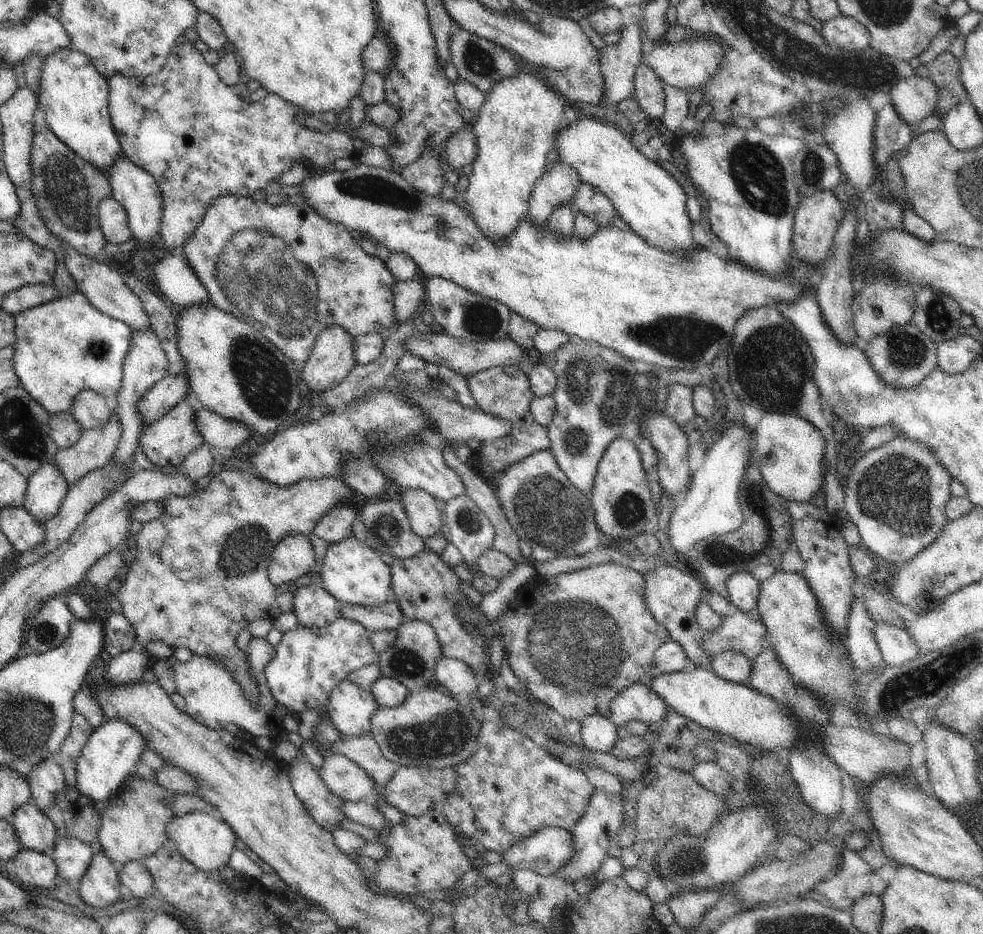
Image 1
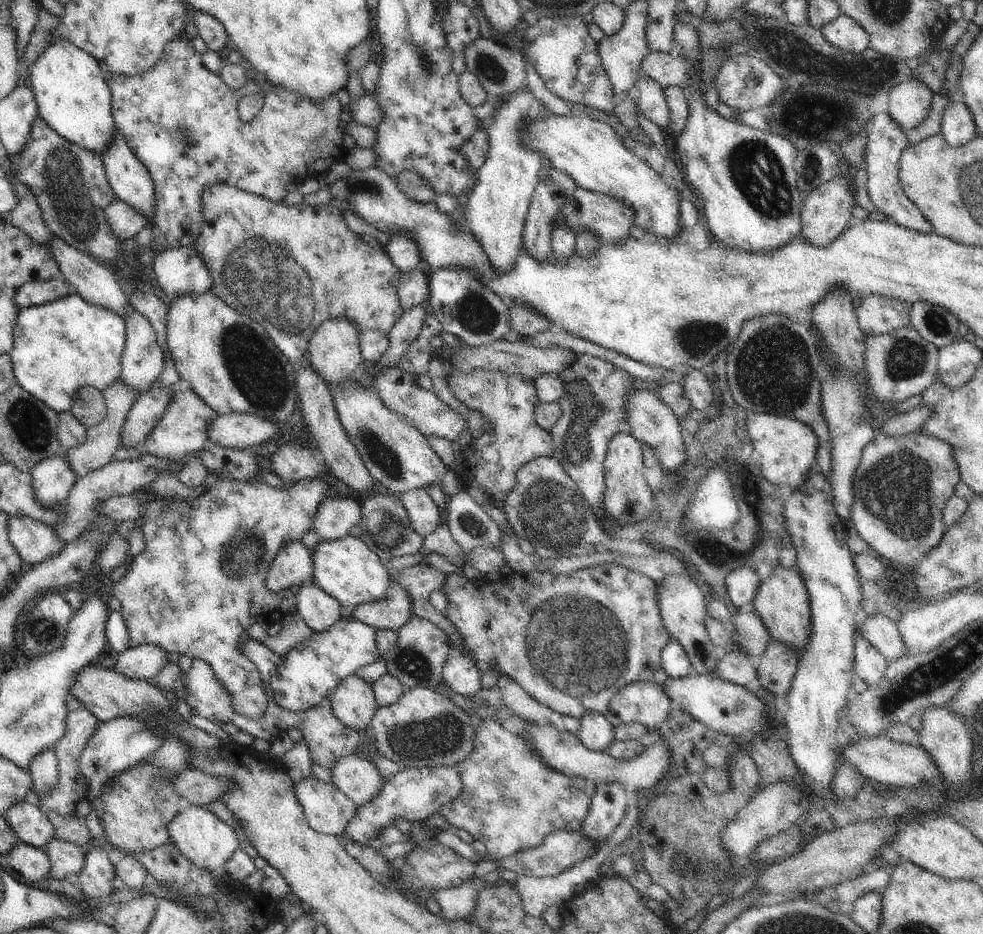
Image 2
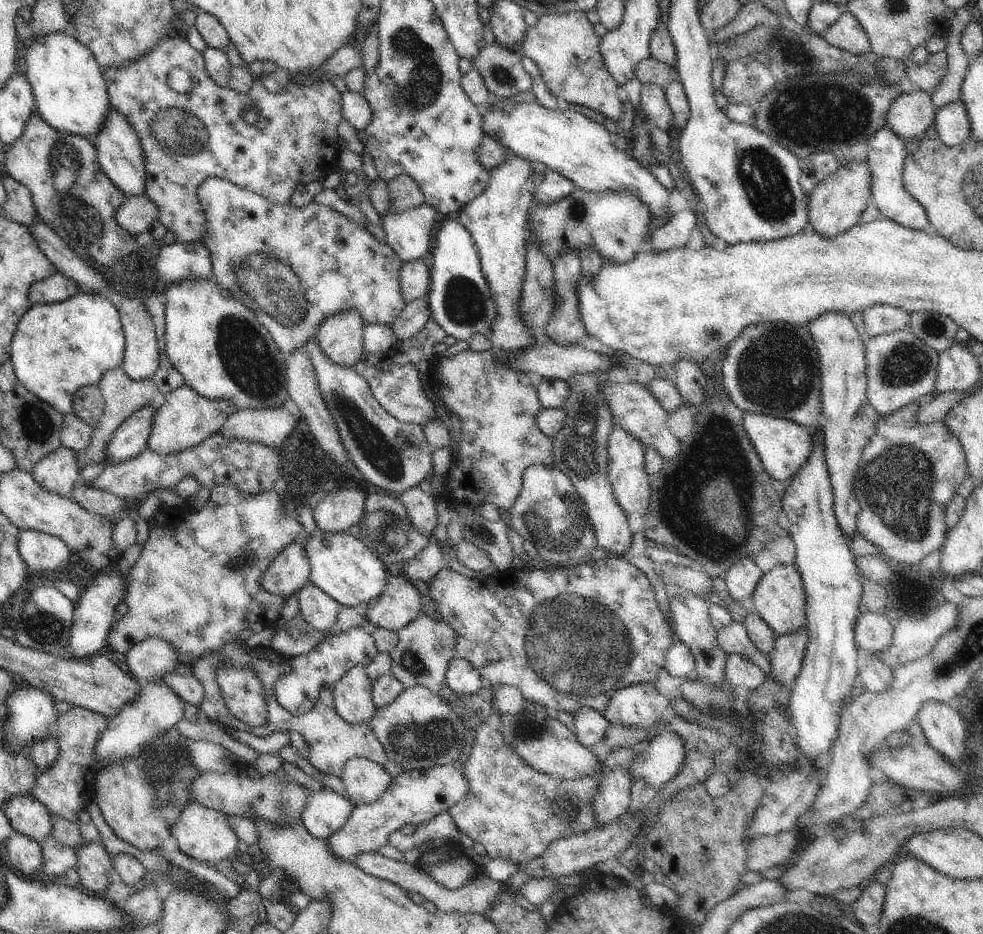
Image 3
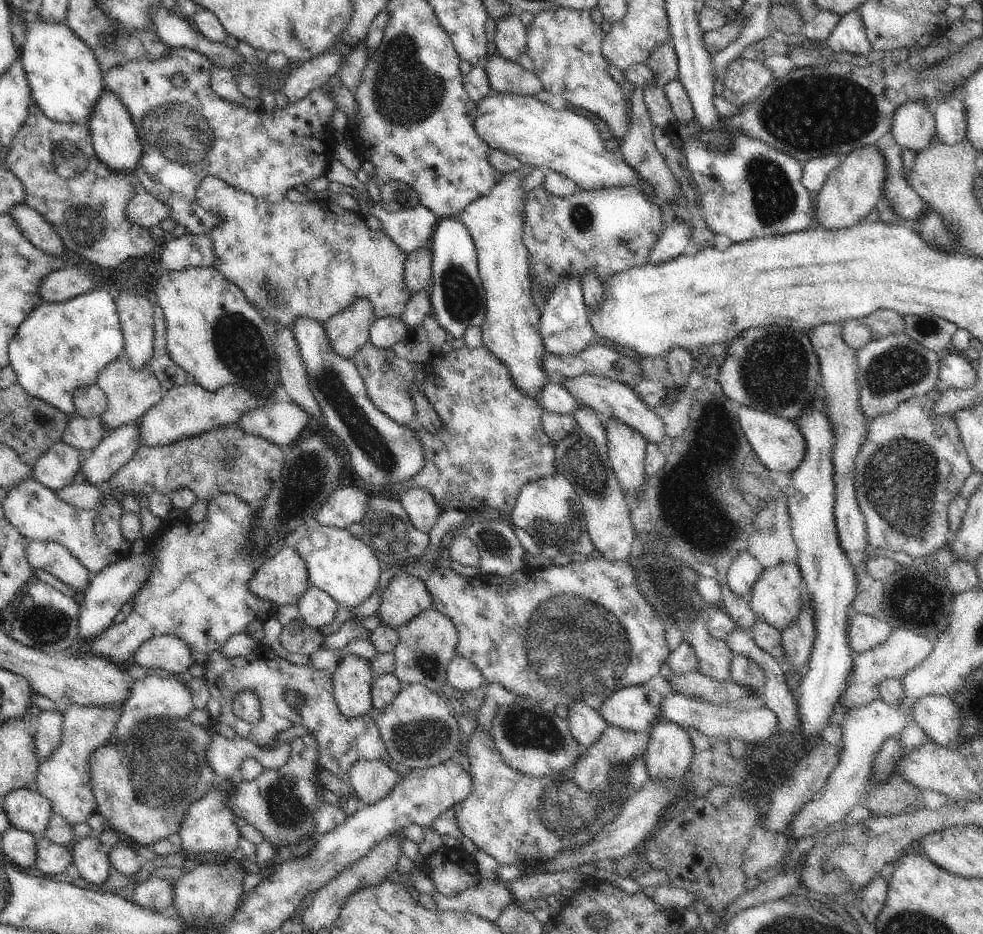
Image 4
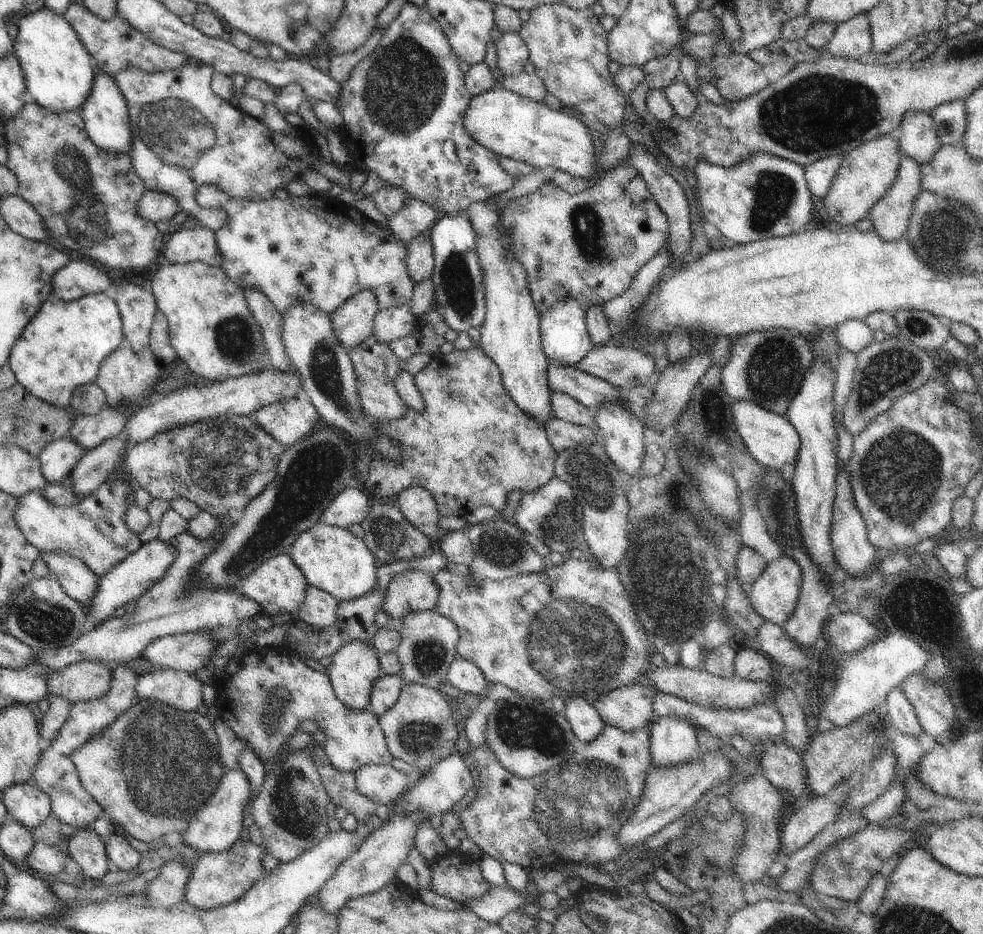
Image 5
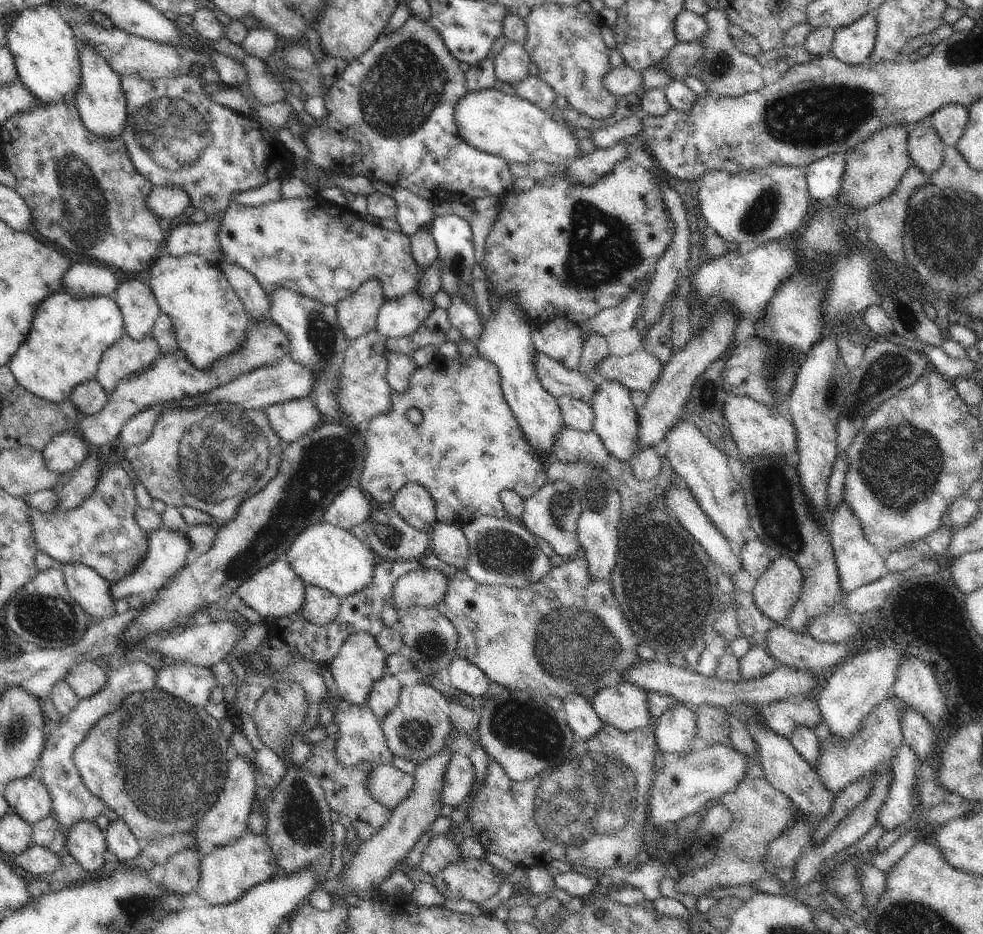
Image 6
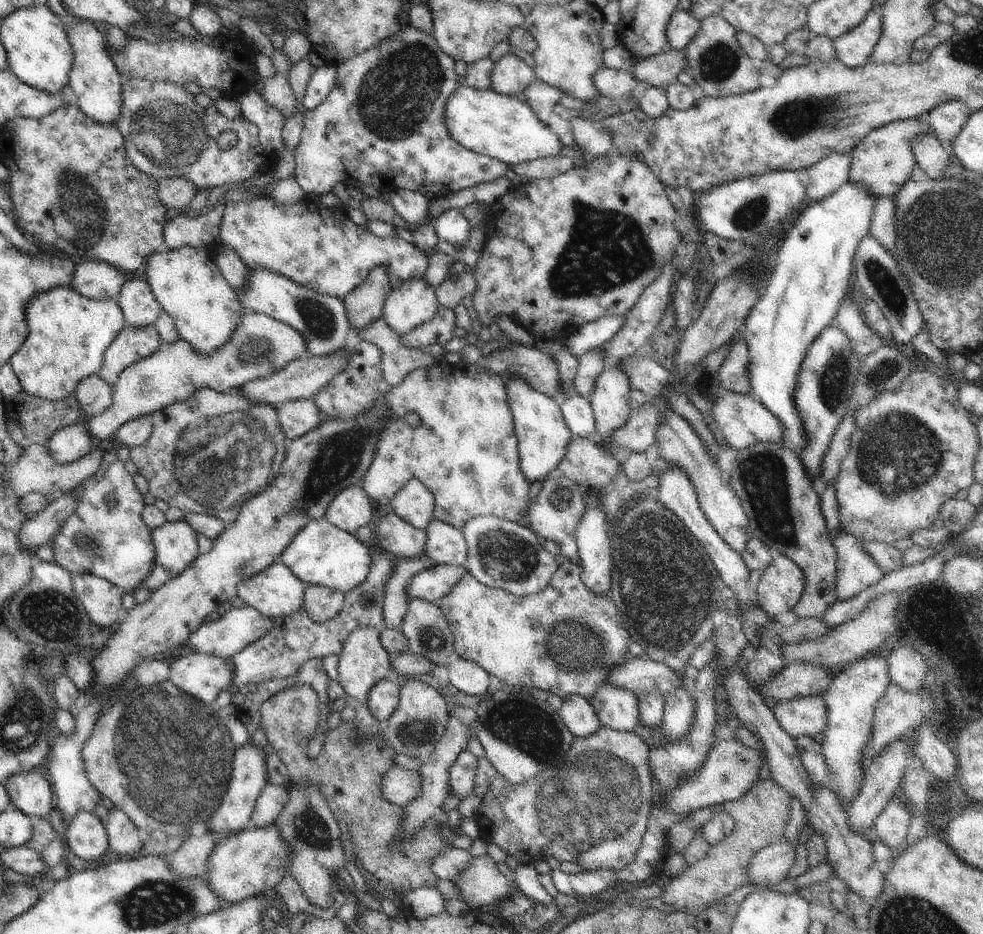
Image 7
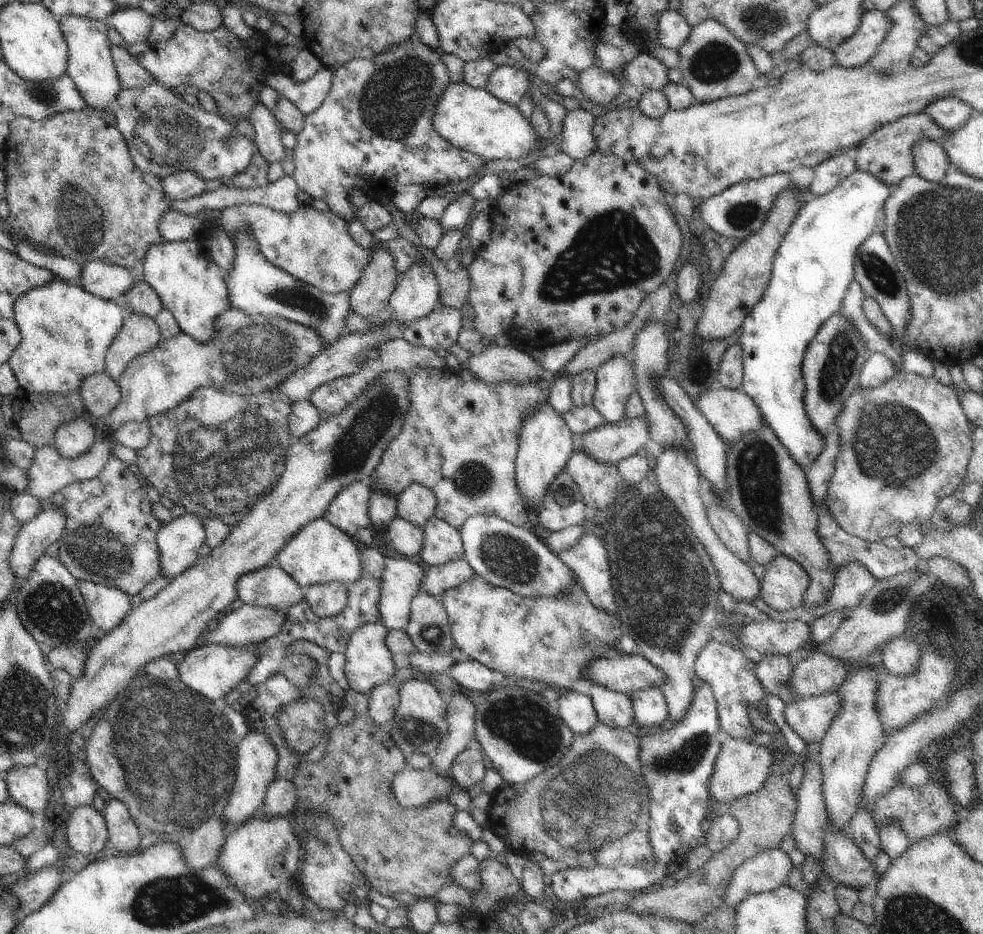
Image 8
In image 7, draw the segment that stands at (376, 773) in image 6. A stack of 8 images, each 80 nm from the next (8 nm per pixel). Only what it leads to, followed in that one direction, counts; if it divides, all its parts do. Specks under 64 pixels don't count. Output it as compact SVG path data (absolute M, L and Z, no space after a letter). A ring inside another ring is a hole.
M394 765L383 776L383 795L396 806L406 807L421 794L423 784L420 771Z

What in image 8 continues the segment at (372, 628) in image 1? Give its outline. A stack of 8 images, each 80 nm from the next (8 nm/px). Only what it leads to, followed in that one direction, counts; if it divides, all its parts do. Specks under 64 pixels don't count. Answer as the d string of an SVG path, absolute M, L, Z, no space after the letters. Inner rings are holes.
M462 556L458 560L443 565L427 566L425 576L421 581L421 590L428 591L429 595L440 599L445 590L461 585L474 575L476 575L476 571Z

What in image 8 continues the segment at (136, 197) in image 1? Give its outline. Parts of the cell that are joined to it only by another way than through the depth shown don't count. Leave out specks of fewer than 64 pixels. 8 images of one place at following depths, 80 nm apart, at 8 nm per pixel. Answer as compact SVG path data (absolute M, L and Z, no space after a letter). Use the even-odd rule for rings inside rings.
M64 15L60 18L64 38L68 47L67 73L83 94L88 106L108 109L120 91L117 68L113 59L111 39L108 38L108 26L104 20L99 21L80 15Z

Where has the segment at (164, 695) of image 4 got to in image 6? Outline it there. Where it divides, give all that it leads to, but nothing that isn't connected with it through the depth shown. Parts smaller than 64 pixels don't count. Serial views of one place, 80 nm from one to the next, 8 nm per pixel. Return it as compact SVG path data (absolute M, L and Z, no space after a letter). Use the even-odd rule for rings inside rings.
M176 661L160 670L156 686L192 706L204 706L210 702L210 694L216 688L216 676L212 667Z

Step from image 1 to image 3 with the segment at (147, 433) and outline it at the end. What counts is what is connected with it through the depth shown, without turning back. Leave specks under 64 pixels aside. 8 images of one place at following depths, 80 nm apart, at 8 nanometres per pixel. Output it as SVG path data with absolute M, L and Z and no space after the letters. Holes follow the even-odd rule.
M188 384L182 385L165 395L164 403L155 410L147 446L162 454L186 450L220 431L228 417L236 411L239 408L230 399L212 400Z

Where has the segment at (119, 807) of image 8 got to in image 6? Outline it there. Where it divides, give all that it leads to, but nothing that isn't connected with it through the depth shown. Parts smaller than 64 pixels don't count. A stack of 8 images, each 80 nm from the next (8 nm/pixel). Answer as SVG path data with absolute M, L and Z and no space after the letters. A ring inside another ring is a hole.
M118 817L104 830L107 850L114 853L122 865L128 865L130 861L133 861L143 847L143 843L132 834L128 825L123 818Z

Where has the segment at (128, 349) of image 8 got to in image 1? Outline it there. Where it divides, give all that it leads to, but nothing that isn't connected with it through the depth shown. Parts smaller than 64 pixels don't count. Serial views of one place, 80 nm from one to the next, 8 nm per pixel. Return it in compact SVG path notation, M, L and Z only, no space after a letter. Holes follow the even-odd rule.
M112 411L110 422L102 428L83 432L71 448L59 449L54 456L56 466L64 474L69 487L78 484L84 476L111 462L122 436L122 426Z

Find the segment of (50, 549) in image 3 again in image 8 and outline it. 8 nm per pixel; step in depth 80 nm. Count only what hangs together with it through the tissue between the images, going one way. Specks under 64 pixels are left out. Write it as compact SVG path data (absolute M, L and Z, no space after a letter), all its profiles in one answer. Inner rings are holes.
M82 580L78 582L90 618L106 635L118 628L134 609L131 596L120 589Z

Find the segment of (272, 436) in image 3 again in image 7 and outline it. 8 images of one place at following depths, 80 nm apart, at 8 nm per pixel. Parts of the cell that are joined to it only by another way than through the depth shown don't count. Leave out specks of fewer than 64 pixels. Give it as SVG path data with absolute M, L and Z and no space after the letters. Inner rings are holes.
M312 399L285 402L278 408L278 418L287 442L300 438L320 424L320 409Z

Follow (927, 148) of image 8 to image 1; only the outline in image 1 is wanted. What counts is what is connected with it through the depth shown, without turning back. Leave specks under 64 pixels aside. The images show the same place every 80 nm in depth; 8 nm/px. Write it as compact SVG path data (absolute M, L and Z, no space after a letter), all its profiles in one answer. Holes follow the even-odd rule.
M917 73L900 80L890 93L900 118L912 127L928 119L940 102L940 90Z

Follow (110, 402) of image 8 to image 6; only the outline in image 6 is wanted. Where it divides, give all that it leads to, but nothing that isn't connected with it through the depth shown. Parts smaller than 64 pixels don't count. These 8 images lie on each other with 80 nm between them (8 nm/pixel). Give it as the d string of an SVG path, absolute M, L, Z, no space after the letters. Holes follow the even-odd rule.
M90 379L76 385L70 396L81 416L99 413L109 401L109 394L96 380Z

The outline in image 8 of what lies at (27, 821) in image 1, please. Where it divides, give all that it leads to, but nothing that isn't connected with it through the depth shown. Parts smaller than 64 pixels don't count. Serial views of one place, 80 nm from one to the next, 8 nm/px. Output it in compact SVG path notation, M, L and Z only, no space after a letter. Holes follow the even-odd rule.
M35 764L12 767L3 777L7 782L10 800L32 812L47 811L50 786L46 771Z

